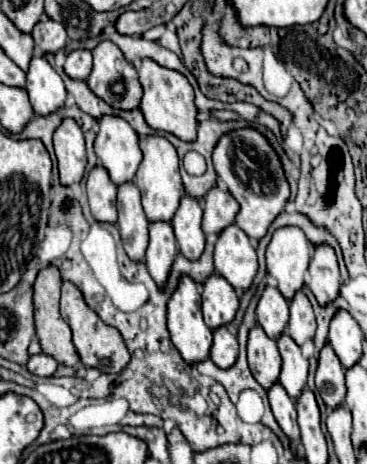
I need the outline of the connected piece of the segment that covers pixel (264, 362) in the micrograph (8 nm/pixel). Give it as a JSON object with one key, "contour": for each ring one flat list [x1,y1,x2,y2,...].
{"contour":[[256,324,248,334,248,362,252,368,254,378,264,386,270,388,280,374,280,352,276,340,270,338,260,324]]}

